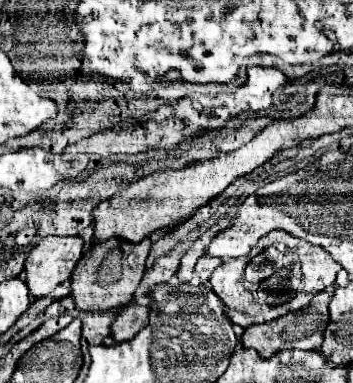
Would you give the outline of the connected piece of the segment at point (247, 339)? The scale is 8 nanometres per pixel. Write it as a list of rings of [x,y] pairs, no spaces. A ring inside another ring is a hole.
[[[324,290],[322,294],[316,294],[312,298],[312,302],[302,310],[290,312],[278,320],[272,320],[272,322],[264,322],[264,324],[256,324],[256,326],[246,328],[244,336],[242,336],[244,348],[254,348],[262,358],[266,358],[278,350],[284,350],[284,348],[302,348],[302,350],[320,348],[322,340],[324,340],[326,324],[330,320],[330,312],[328,312],[330,300],[332,300],[332,292]]]

